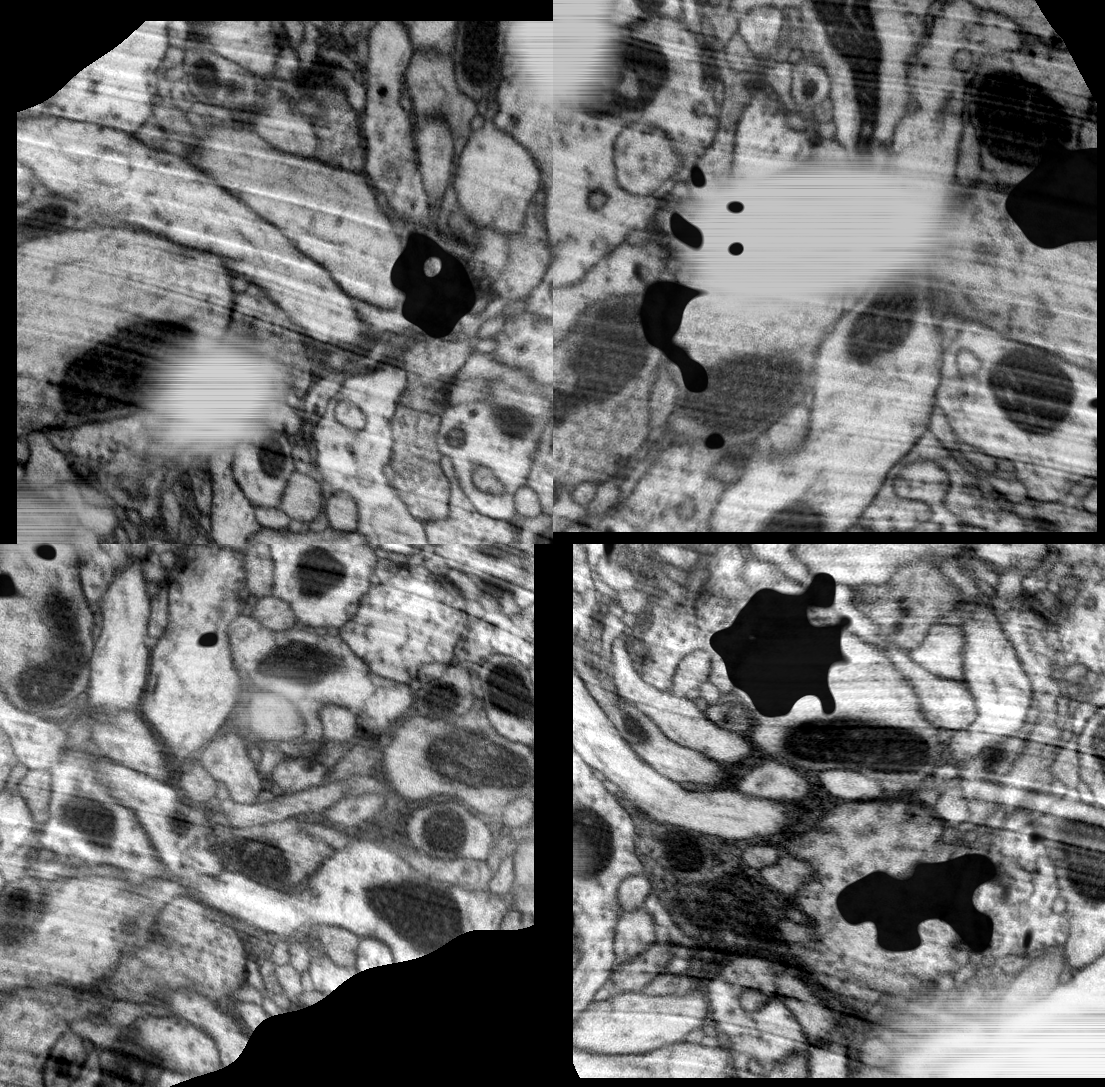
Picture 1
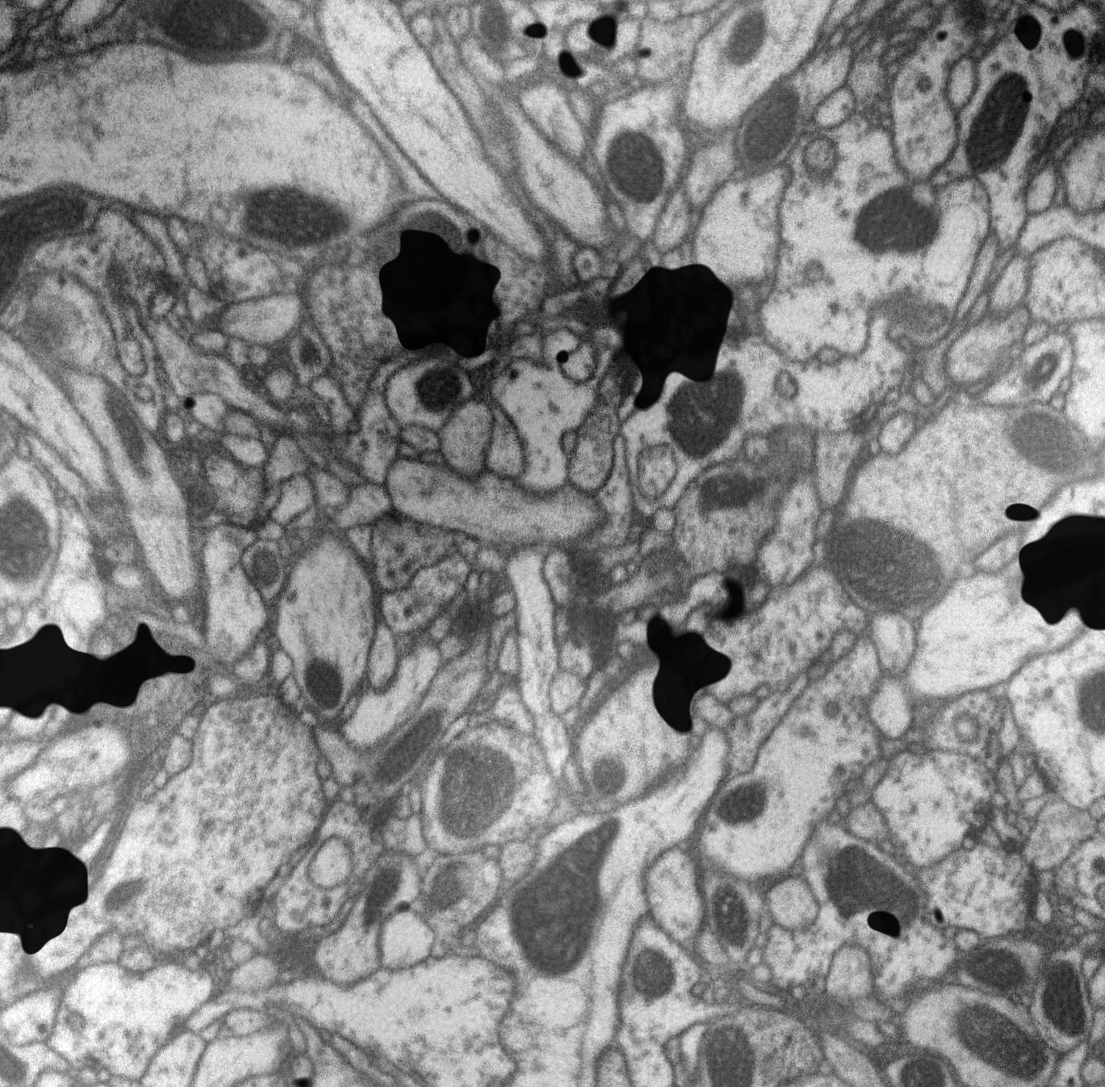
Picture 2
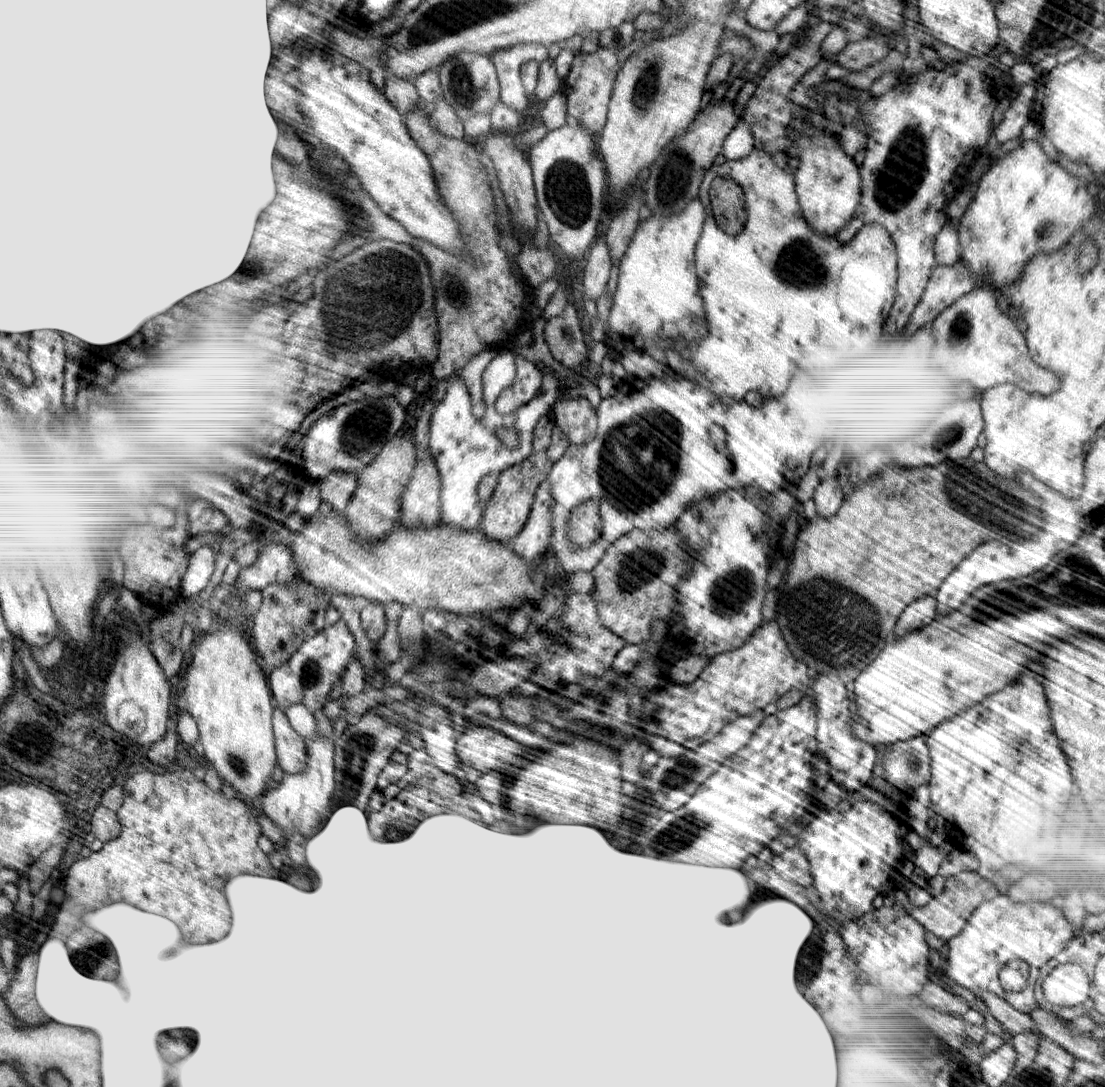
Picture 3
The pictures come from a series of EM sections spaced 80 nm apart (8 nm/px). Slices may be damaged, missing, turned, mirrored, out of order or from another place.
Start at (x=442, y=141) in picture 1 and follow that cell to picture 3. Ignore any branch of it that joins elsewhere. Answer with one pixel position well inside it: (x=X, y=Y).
(x=598, y=263)

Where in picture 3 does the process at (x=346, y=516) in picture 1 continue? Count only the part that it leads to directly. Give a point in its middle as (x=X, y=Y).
(x=422, y=504)

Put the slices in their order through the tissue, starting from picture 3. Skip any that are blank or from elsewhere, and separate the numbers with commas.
3, 2, 1

